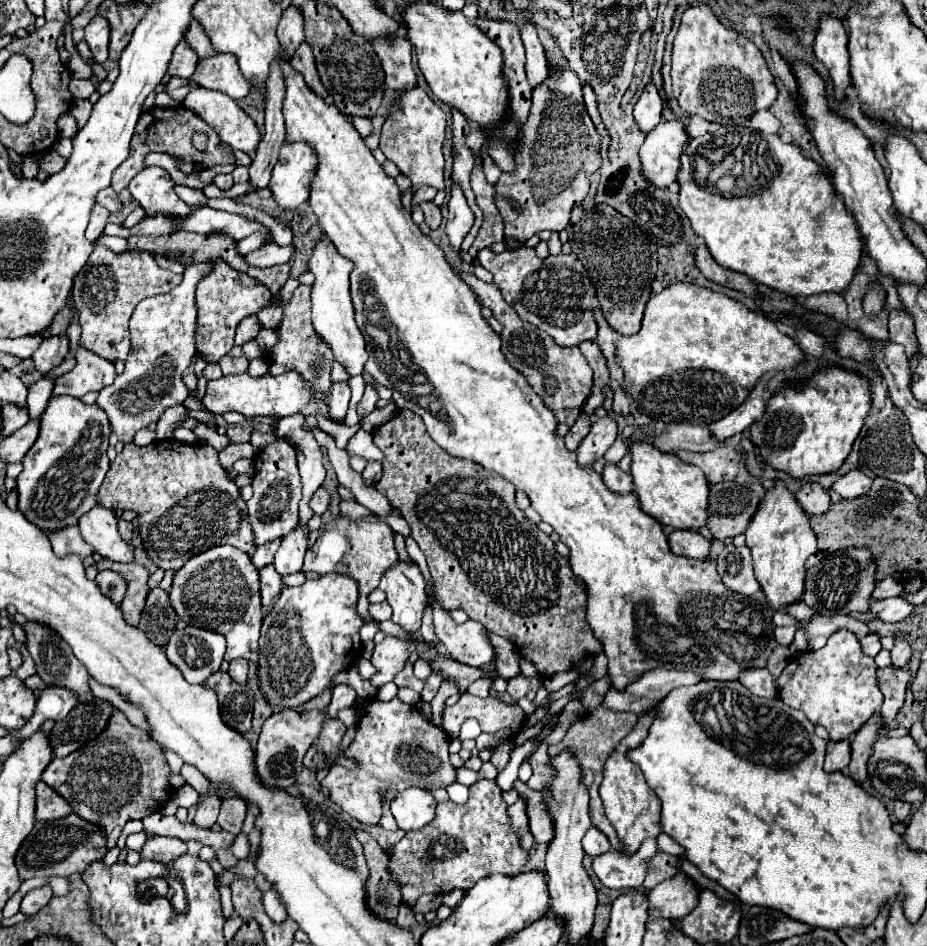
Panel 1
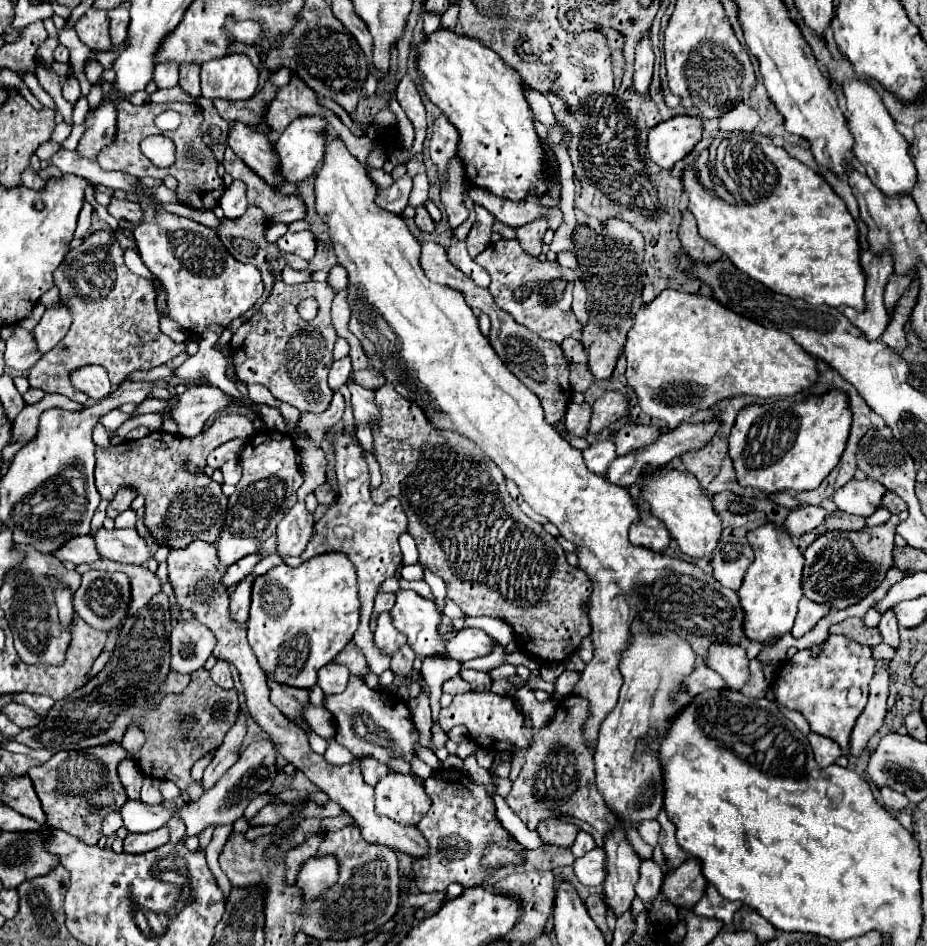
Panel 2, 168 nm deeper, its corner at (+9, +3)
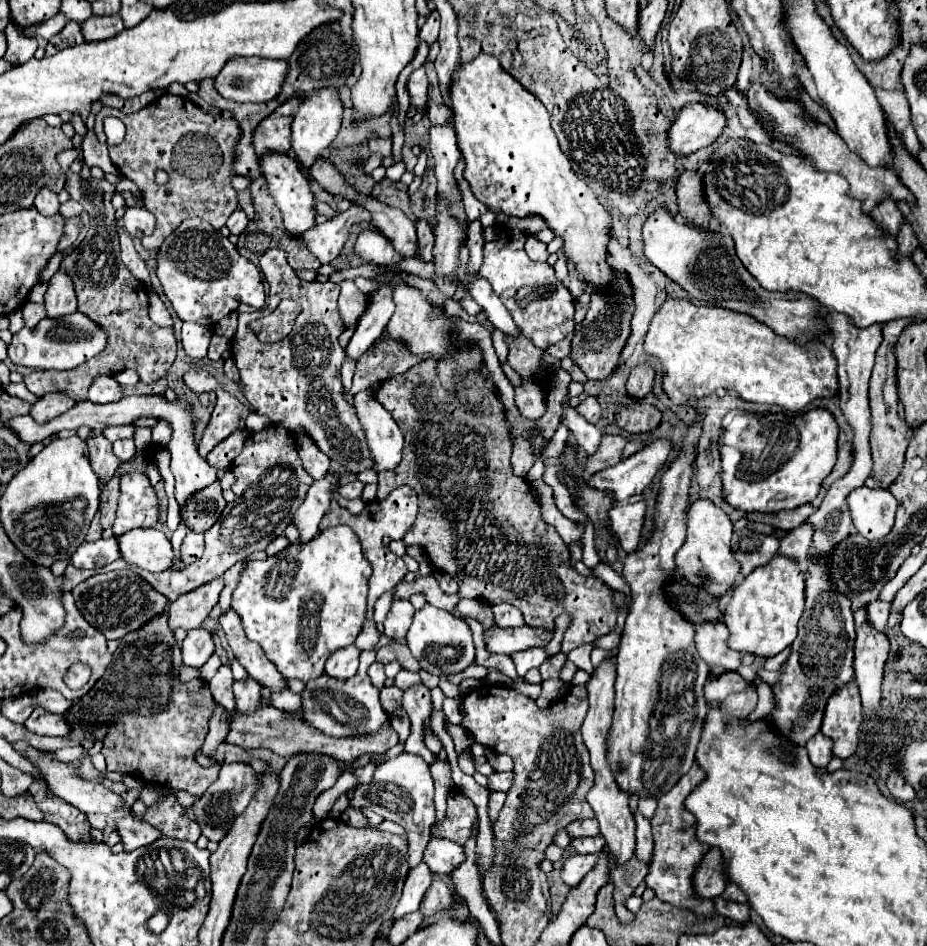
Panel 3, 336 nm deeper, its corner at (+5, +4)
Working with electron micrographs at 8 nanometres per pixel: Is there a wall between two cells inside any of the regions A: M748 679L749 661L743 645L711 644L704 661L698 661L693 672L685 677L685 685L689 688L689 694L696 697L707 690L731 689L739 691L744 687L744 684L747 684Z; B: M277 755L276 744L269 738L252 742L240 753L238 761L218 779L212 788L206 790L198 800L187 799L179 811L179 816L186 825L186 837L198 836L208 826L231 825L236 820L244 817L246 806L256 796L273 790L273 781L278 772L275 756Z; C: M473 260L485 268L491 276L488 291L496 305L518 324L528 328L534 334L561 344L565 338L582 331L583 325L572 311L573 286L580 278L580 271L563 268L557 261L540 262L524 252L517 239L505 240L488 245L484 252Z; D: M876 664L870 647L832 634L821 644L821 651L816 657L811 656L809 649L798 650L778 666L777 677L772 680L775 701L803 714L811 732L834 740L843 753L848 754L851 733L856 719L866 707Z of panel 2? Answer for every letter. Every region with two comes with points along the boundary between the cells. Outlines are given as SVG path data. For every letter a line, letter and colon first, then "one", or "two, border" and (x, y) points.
A: two, border (702, 662), (713, 669), (724, 680), (728, 688)
B: one
C: one
D: one

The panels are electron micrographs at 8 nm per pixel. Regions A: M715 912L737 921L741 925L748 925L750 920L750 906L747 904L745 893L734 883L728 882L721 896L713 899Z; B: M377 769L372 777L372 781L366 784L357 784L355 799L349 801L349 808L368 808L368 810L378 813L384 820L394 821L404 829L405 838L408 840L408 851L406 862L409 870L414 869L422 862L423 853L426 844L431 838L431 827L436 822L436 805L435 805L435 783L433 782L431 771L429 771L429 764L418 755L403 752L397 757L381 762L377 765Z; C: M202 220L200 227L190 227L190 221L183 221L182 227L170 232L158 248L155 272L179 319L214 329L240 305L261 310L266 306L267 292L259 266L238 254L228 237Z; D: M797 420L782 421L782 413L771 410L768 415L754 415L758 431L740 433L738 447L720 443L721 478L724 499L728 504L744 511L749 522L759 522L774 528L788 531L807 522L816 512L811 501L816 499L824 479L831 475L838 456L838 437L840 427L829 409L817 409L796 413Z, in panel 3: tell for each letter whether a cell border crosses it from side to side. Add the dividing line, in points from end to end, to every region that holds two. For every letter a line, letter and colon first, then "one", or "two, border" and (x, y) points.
A: two, border (720, 897), (725, 901), (737, 901), (746, 904)
B: one
C: one
D: two, border (809, 504), (799, 504), (793, 508), (771, 513), (757, 510), (745, 513)

